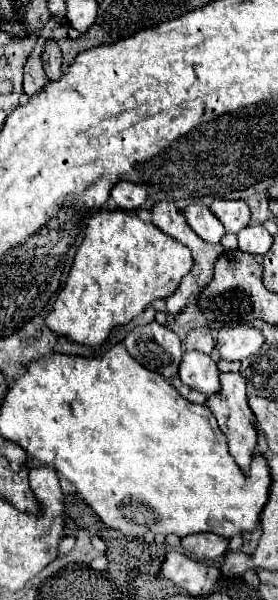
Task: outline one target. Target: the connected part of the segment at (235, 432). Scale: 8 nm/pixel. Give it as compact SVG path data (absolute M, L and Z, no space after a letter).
M221 371L221 389L219 393L207 397L207 407L211 409L211 413L215 415L217 423L219 423L219 429L225 433L227 437L227 443L229 443L229 453L231 457L235 459L235 463L247 471L249 469L249 463L255 455L255 445L257 445L257 431L255 431L255 425L253 425L253 413L251 409L247 407L247 395L245 395L245 381L239 373L223 373Z

